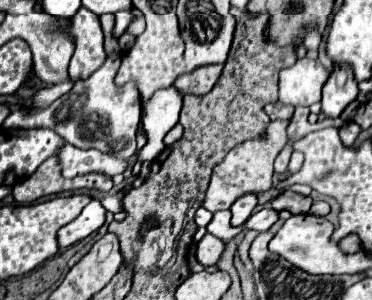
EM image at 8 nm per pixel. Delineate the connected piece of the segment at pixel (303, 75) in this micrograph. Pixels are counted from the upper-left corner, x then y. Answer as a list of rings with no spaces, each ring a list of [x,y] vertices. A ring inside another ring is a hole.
[[[299,58],[279,74],[279,100],[291,106],[311,106],[321,102],[321,88],[327,78],[329,72],[321,62]]]

